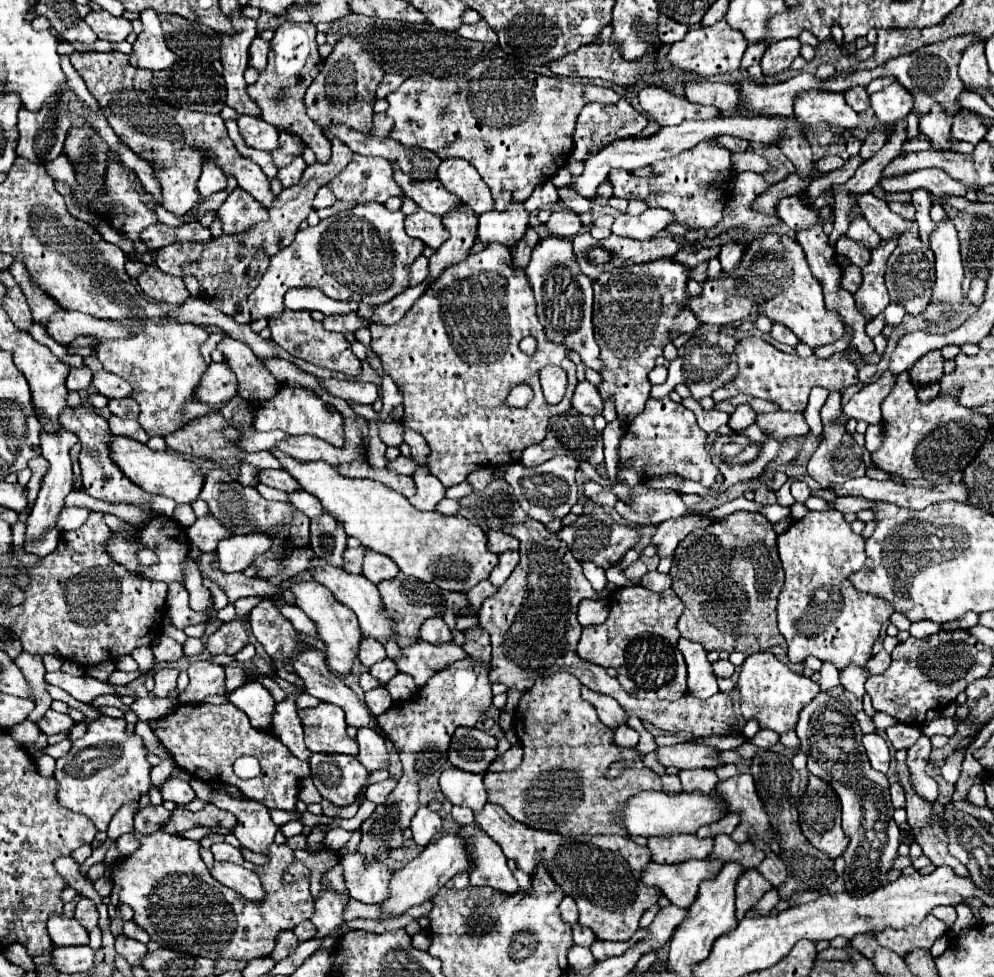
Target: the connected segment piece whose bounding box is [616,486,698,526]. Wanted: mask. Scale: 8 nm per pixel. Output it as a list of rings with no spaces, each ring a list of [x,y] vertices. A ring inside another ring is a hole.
[[[636,486],[632,502],[630,504],[618,502],[616,512],[630,524],[638,526],[658,526],[660,522],[670,518],[684,518],[698,514],[686,510],[678,492],[674,490],[656,492],[650,490],[648,486]]]

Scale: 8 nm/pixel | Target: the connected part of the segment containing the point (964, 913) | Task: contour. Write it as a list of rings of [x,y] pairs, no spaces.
[[[958,904],[955,906],[955,909],[957,912],[957,919],[952,931],[954,935],[960,936],[966,933],[970,928],[977,925],[977,920],[969,906],[965,904]]]

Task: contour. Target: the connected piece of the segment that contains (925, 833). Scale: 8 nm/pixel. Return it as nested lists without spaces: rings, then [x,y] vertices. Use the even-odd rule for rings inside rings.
[[[898,750],[898,752],[896,752],[896,760],[898,760],[900,784],[902,784],[902,788],[906,790],[908,824],[912,826],[912,830],[914,830],[914,834],[916,834],[916,842],[922,846],[924,856],[928,856],[934,866],[950,866],[958,876],[970,878],[966,866],[960,864],[960,862],[948,852],[948,844],[946,844],[944,832],[942,832],[942,828],[938,826],[938,822],[934,820],[934,816],[932,816],[930,802],[924,802],[924,800],[918,798],[916,792],[912,790],[910,772],[908,772],[908,768],[906,768],[906,750]]]

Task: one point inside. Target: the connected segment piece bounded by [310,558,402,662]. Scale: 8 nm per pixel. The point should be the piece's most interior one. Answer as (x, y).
(361, 596)

